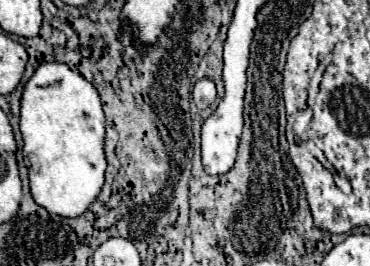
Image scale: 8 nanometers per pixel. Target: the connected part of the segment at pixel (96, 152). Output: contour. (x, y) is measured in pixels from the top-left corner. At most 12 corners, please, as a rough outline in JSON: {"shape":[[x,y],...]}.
{"shape":[[42,63],[22,93],[34,201],[80,217],[108,165],[96,87]]}

